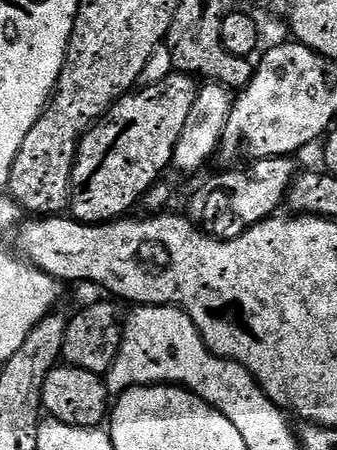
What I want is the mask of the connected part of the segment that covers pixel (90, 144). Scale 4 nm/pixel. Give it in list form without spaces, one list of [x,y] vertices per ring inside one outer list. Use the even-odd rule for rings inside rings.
[[[183,74],[171,75],[157,84],[150,85],[149,88],[141,87],[123,96],[80,139],[80,148],[76,151],[76,161],[72,167],[70,212],[81,224],[107,224],[127,217],[131,213],[128,211],[135,204],[137,207],[146,193],[163,177],[160,175],[166,170],[169,171],[174,146],[178,146],[182,126],[186,126],[190,106],[194,106],[194,98],[198,91],[197,81],[193,77]]]

